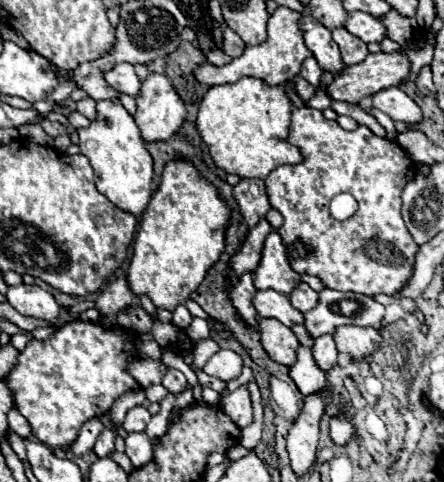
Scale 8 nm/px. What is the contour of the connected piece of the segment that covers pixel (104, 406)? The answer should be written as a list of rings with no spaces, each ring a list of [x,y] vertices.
[[[72,320],[56,328],[54,334],[46,340],[30,338],[26,348],[20,352],[14,370],[4,378],[4,382],[12,392],[16,410],[28,420],[32,436],[36,436],[40,442],[48,446],[60,446],[60,448],[70,446],[76,440],[78,430],[84,422],[96,416],[104,416],[122,392],[138,388],[134,378],[126,374],[126,364],[134,356],[132,338],[134,334],[126,328],[116,326],[108,330],[98,322],[82,322],[82,320]]]

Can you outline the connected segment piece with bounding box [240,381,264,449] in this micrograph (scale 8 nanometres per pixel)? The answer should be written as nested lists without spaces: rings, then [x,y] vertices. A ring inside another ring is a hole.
[[[249,381],[247,385],[251,394],[254,417],[252,424],[241,430],[242,438],[240,439],[240,444],[247,449],[254,449],[262,436],[264,408],[261,403],[261,394],[256,382]]]

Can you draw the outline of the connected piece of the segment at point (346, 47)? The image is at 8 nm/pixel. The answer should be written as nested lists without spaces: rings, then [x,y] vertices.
[[[344,26],[332,28],[332,38],[334,38],[334,42],[338,45],[342,62],[346,66],[358,64],[358,62],[362,62],[368,56],[366,43],[356,38],[356,36],[352,36]]]

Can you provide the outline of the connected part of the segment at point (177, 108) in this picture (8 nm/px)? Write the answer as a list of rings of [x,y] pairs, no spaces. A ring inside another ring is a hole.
[[[150,74],[136,96],[134,122],[144,142],[168,140],[186,118],[186,108],[174,86],[162,74]]]

